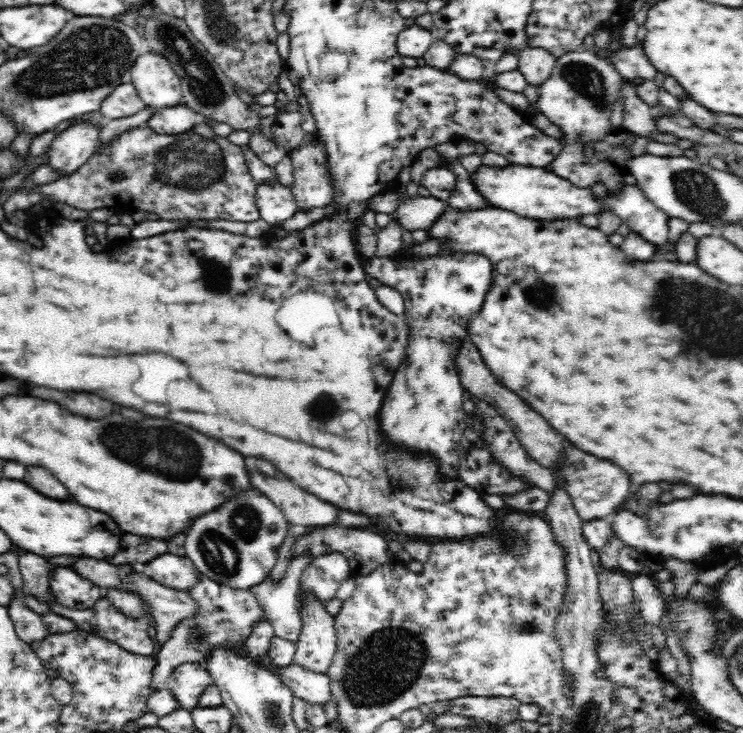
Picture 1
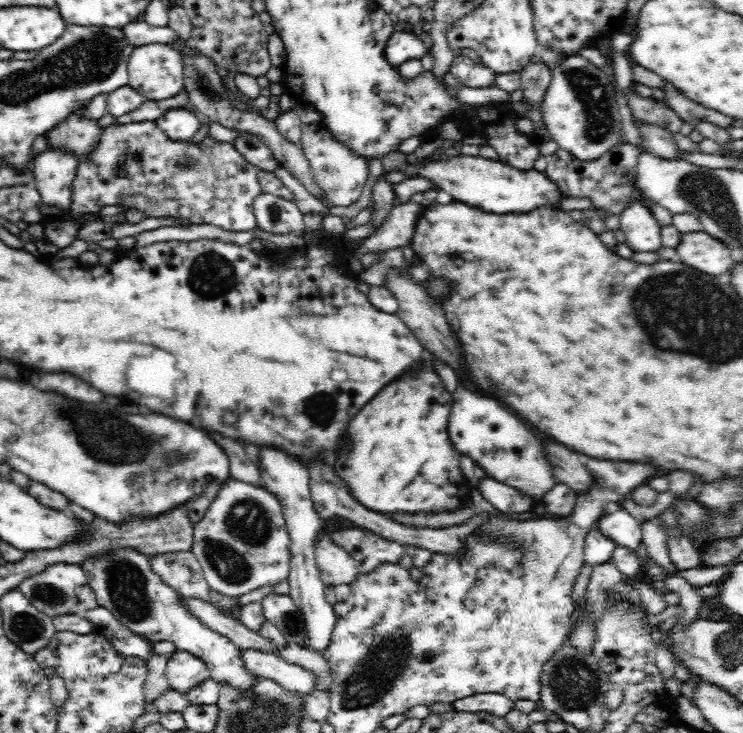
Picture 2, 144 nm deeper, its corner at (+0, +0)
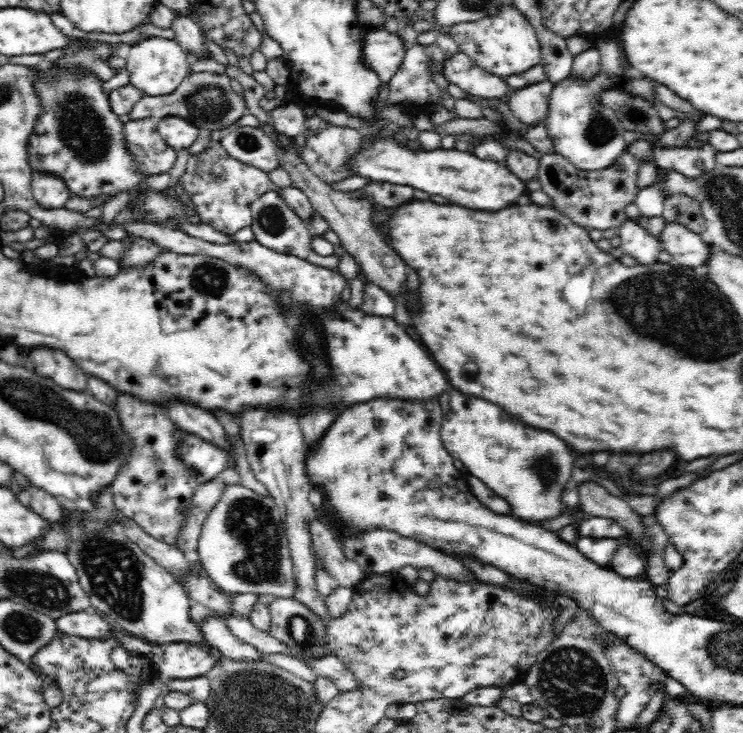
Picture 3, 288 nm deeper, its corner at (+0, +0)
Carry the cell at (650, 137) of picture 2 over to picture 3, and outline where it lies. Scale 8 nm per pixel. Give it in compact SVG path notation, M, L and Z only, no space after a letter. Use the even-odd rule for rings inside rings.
M710 142L702 148L678 148L678 150L658 150L654 148L654 164L664 170L676 170L688 180L700 178L704 172L718 168L716 152Z

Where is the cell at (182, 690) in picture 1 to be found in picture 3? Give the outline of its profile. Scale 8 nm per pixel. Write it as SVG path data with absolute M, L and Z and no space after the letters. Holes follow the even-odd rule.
M170 642L164 648L162 664L156 666L158 676L166 680L174 678L200 678L206 676L218 662L216 656L202 644L196 642Z

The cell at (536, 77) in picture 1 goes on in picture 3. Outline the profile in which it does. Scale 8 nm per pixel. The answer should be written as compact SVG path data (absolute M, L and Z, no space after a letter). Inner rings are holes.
M550 80L532 84L524 90L514 90L514 94L510 96L510 100L506 104L514 112L514 116L518 120L522 120L528 128L536 126L536 124L546 124L548 106L550 106L548 100L550 100L552 90L554 90L554 86L550 84Z

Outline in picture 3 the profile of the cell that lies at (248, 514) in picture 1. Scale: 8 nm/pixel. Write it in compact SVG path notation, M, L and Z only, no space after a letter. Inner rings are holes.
M226 486L222 500L208 514L198 538L204 574L224 594L254 594L294 598L296 574L282 512L272 496L260 496L246 486Z

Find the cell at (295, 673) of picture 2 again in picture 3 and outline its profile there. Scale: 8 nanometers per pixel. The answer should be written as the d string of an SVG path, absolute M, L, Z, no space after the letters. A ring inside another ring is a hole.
M206 616L200 620L200 634L202 638L216 650L220 650L222 656L226 658L234 658L234 660L256 660L260 662L260 654L254 646L246 644L244 640L236 638L228 626L226 626L226 618L218 618L218 616Z

